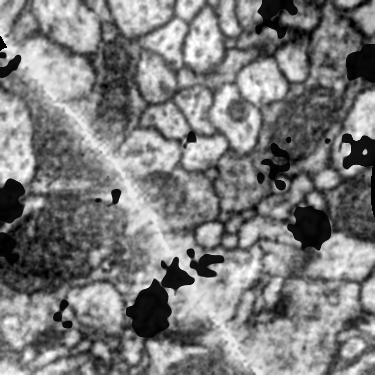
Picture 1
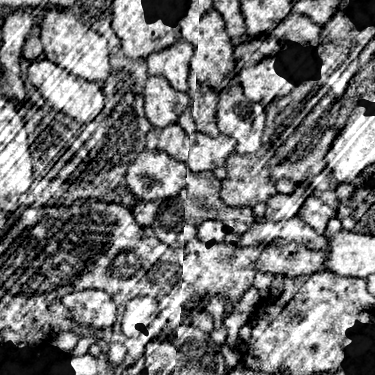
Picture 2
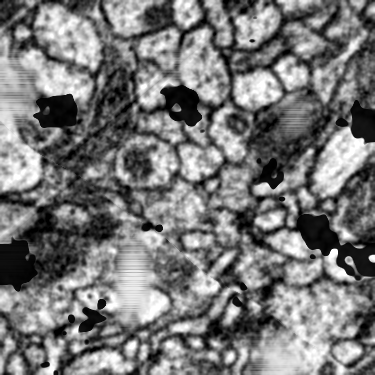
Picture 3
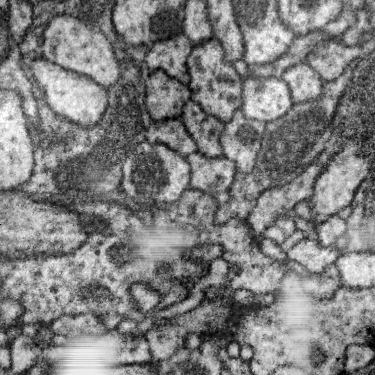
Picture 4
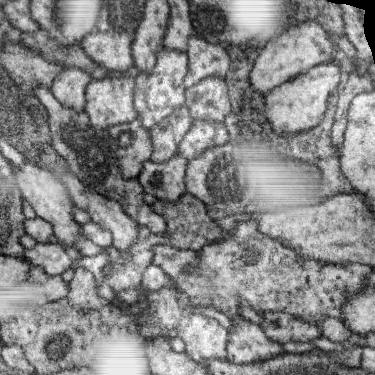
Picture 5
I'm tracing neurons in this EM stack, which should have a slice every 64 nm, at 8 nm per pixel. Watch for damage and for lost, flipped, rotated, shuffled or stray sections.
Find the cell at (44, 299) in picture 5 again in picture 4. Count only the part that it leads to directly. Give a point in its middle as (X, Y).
(320, 286)

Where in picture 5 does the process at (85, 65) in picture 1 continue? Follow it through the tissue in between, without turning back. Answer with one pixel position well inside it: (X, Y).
(299, 104)

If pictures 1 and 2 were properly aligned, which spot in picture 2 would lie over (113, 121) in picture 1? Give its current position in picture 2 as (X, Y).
(120, 139)

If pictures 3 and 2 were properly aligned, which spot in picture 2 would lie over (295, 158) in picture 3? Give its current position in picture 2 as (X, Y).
(305, 153)

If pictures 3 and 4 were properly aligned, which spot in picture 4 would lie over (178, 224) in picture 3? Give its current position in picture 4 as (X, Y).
(188, 231)

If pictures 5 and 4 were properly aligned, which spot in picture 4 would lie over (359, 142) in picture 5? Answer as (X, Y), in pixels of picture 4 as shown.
(15, 142)

